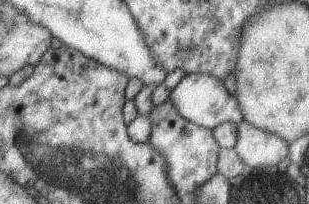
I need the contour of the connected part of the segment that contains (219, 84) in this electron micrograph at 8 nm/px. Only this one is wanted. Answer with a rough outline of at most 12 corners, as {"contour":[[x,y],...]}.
{"contour":[[189,73],[171,90],[182,117],[210,129],[245,120],[222,79]]}

